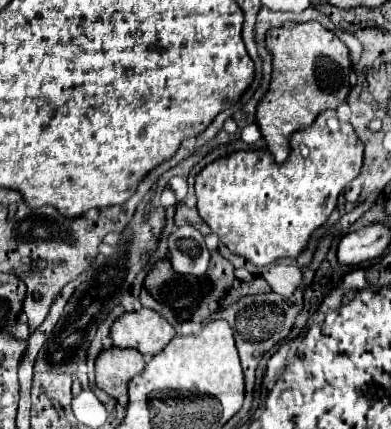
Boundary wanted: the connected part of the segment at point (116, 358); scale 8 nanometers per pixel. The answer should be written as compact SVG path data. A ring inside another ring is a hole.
M132 348L104 350L96 360L96 384L112 398L128 394L128 384L134 376L142 374L146 366L144 356Z

